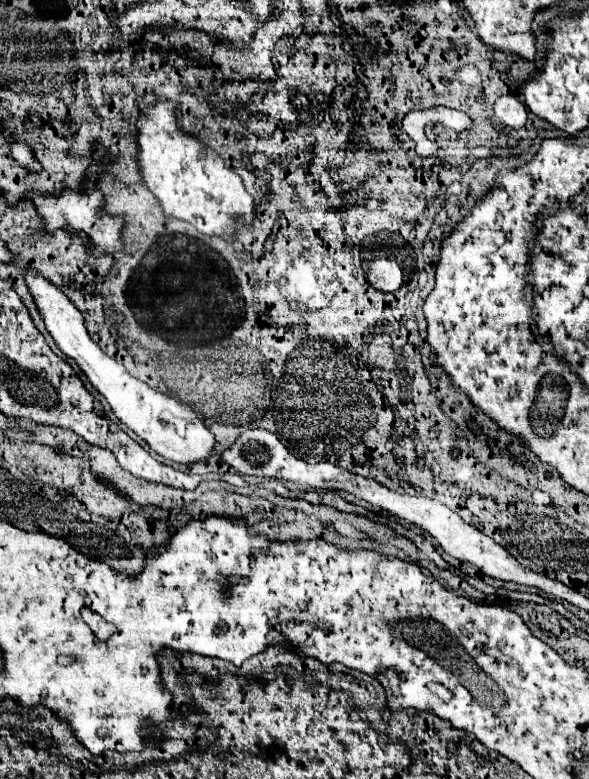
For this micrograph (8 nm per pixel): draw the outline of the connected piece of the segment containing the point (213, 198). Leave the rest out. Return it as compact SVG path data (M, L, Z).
M158 101L148 109L140 103L140 109L142 109L142 115L138 119L138 145L140 145L138 161L140 161L144 181L148 189L160 199L164 213L192 223L200 233L222 235L222 237L230 237L234 233L234 225L232 225L234 217L240 217L244 223L252 223L254 201L252 201L252 195L246 193L242 179L236 173L232 173L232 169L226 169L224 161L220 161L216 153L212 153L210 149L204 149L194 137L180 131L174 117L176 103Z

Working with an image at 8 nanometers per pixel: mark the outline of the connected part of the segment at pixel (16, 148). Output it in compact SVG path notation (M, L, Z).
M14 143L12 145L12 157L24 167L28 167L32 171L40 171L40 165L36 163L36 159L32 157L32 151L24 143Z

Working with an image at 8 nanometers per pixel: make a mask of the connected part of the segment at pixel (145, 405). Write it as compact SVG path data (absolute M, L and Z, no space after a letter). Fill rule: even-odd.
M26 271L26 285L30 293L34 295L34 301L44 317L46 329L50 331L52 339L60 347L60 351L66 357L72 357L82 373L88 377L92 387L104 395L104 399L110 403L114 415L132 429L140 439L144 439L150 449L154 449L164 459L176 461L176 463L194 463L200 459L206 459L214 447L214 435L204 427L204 423L198 419L198 415L184 403L176 401L174 397L168 397L146 383L134 379L118 361L108 357L88 335L84 327L82 313L70 303L70 299L54 287L50 281L44 281L38 273Z

